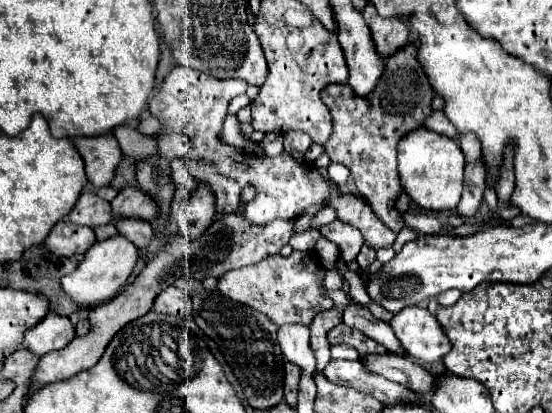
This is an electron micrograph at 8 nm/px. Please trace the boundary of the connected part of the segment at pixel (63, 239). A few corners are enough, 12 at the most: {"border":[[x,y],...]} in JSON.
{"border":[[58,221],[46,247],[58,257],[86,253],[94,229]]}

